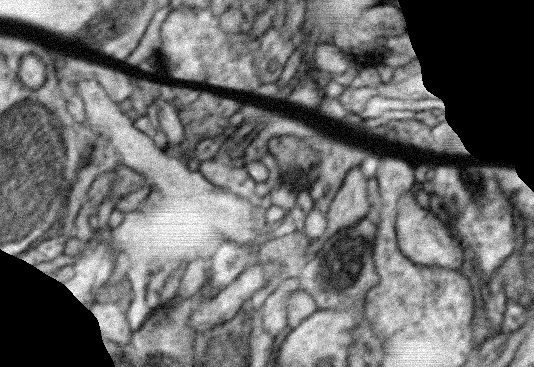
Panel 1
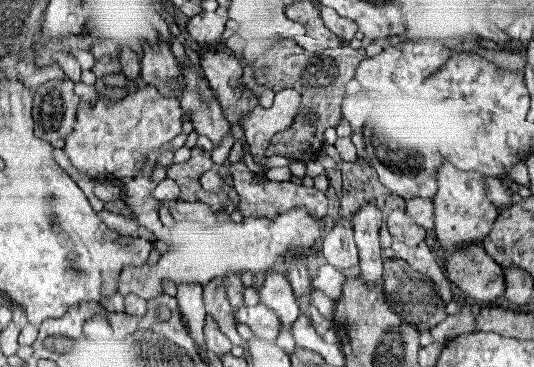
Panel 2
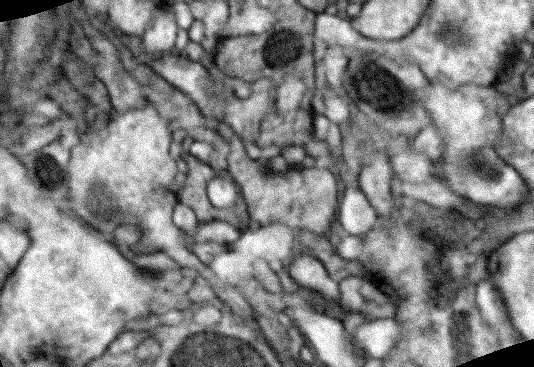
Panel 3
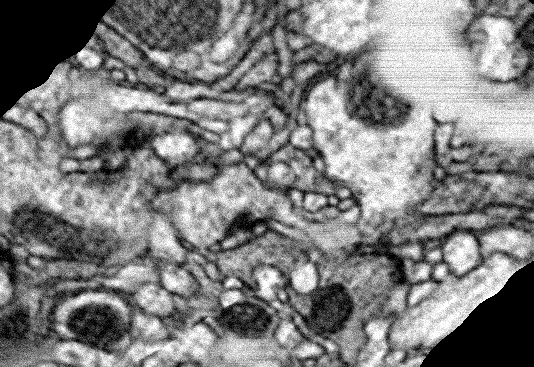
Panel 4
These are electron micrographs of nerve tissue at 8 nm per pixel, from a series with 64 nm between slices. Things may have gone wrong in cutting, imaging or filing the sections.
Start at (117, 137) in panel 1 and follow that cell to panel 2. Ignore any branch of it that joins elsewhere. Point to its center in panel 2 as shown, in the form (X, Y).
(256, 244)

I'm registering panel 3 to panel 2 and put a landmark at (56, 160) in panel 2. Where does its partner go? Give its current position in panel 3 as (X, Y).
(72, 210)

